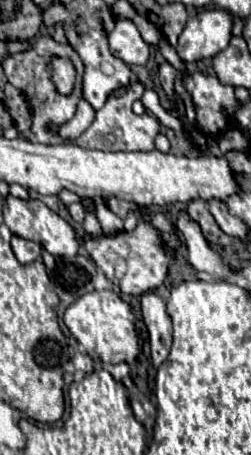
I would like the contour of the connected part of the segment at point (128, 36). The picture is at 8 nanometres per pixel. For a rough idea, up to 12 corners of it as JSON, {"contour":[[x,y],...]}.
{"contour":[[118,19],[110,51],[128,65],[148,61],[148,45],[136,25]]}

